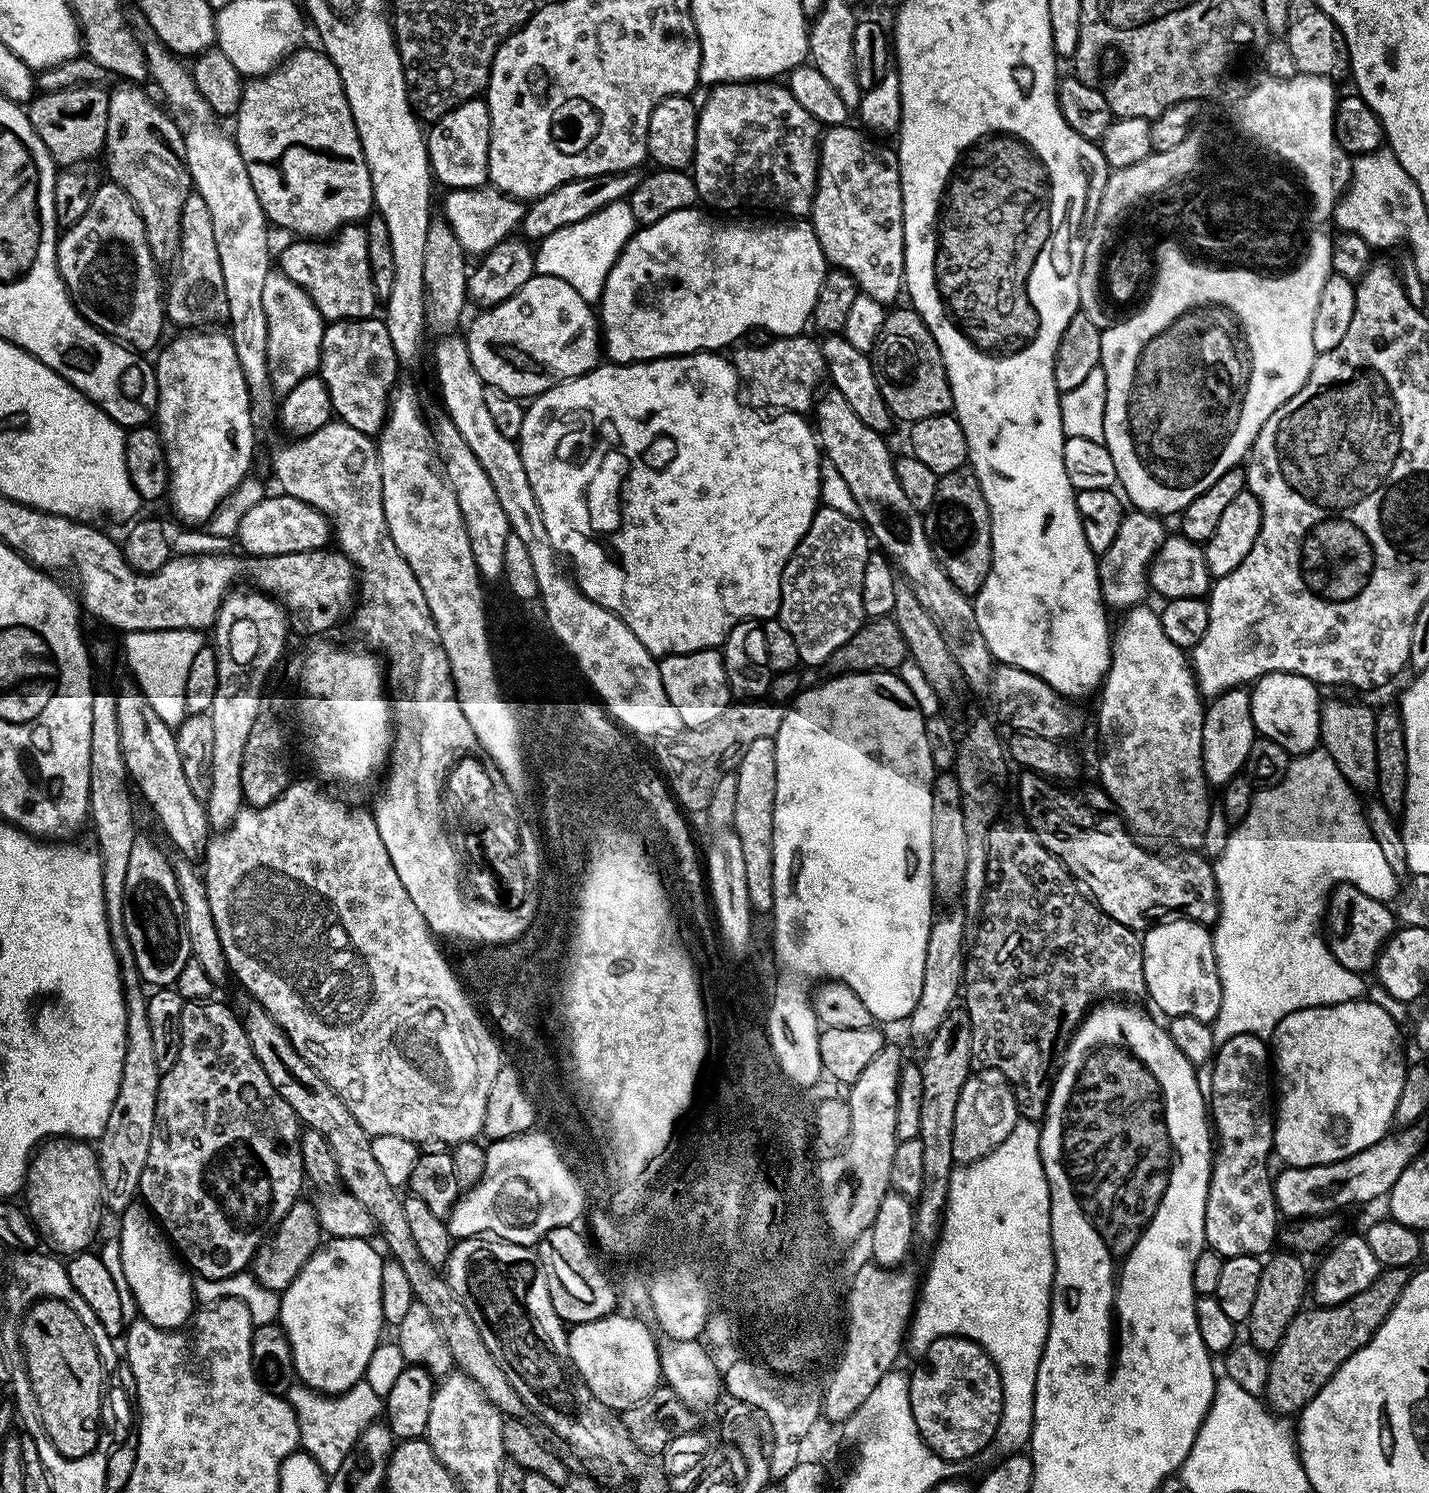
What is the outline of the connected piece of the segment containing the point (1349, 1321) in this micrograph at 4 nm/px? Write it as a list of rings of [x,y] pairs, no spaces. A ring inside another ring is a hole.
[[[1385,1268],[1362,1294],[1354,1294],[1354,1298],[1346,1298],[1338,1306],[1311,1306],[1297,1312],[1268,1361],[1268,1381],[1263,1395],[1267,1407],[1281,1417],[1303,1412],[1342,1362],[1370,1342],[1378,1326],[1394,1310],[1398,1298],[1402,1298],[1402,1290],[1406,1290],[1411,1277],[1412,1272],[1407,1268]]]

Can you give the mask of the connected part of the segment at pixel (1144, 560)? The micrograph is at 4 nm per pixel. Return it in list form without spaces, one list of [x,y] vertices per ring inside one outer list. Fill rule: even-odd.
[[[1139,510],[1125,511],[1122,526],[1118,526],[1118,538],[1110,542],[1110,550],[1106,550],[1099,557],[1100,596],[1109,609],[1127,610],[1145,603],[1149,595],[1148,568],[1166,539],[1164,532],[1165,521],[1161,517]]]

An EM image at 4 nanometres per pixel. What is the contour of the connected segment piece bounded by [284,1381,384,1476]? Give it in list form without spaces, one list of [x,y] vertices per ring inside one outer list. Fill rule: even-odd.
[[[364,1381],[356,1383],[349,1391],[332,1395],[315,1392],[297,1382],[290,1386],[284,1397],[298,1418],[300,1445],[303,1451],[312,1456],[328,1476],[342,1466],[343,1459],[361,1436],[362,1430],[375,1423],[379,1419],[379,1412],[381,1415],[384,1408],[381,1395]]]

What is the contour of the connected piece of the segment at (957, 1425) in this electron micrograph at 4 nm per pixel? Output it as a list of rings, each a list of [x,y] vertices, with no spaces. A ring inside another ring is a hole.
[[[962,1334],[956,1336],[940,1336],[928,1349],[924,1352],[924,1364],[920,1364],[916,1368],[916,1373],[911,1373],[911,1380],[909,1382],[910,1392],[910,1407],[913,1411],[914,1421],[917,1422],[917,1430],[919,1430],[921,1437],[944,1460],[949,1461],[965,1461],[979,1457],[979,1452],[989,1447],[992,1439],[996,1436],[996,1431],[1000,1425],[1000,1417],[1004,1415],[1006,1409],[1002,1402],[1002,1382],[998,1370],[994,1366],[992,1359],[984,1353],[984,1348],[981,1344],[975,1344],[973,1340],[967,1340]]]

